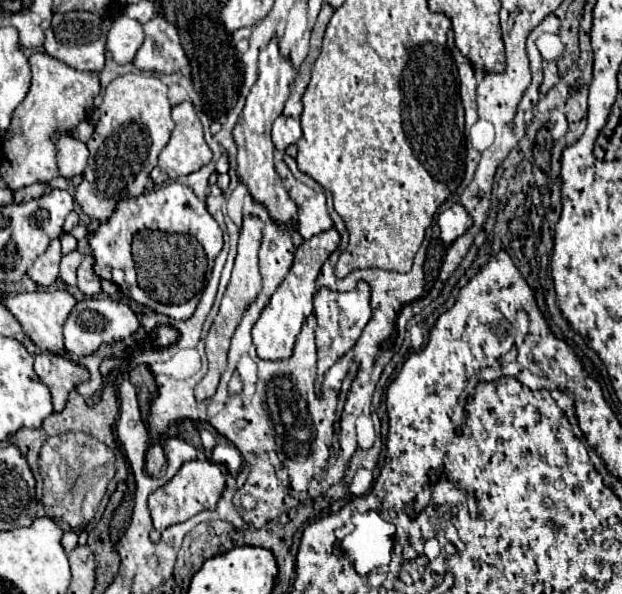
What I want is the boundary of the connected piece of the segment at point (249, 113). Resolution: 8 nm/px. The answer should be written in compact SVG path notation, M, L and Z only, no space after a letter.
M271 39L269 45L259 53L257 81L247 95L247 103L243 107L243 113L237 121L237 125L233 127L233 139L237 145L237 175L239 175L239 179L247 185L253 199L261 201L267 207L267 211L271 213L271 217L275 217L275 221L285 223L285 225L293 225L297 221L297 205L285 191L283 181L277 175L275 165L273 165L275 147L271 145L271 125L283 113L283 105L289 97L289 85L295 79L295 73L297 71L293 69L291 61L279 53L277 39Z

